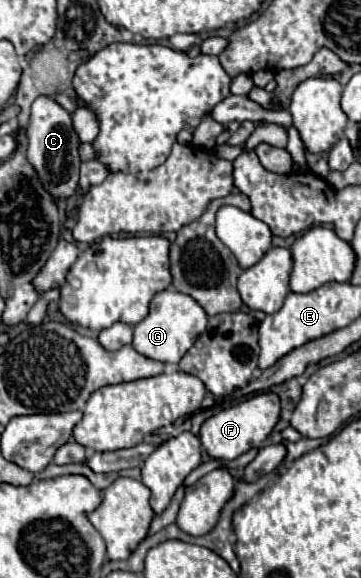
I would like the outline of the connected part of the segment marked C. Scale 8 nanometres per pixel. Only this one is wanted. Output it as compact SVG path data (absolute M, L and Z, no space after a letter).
M39 96L31 108L27 128L27 160L35 166L41 182L51 190L53 198L71 198L79 180L79 138L71 126L71 114L51 96Z

